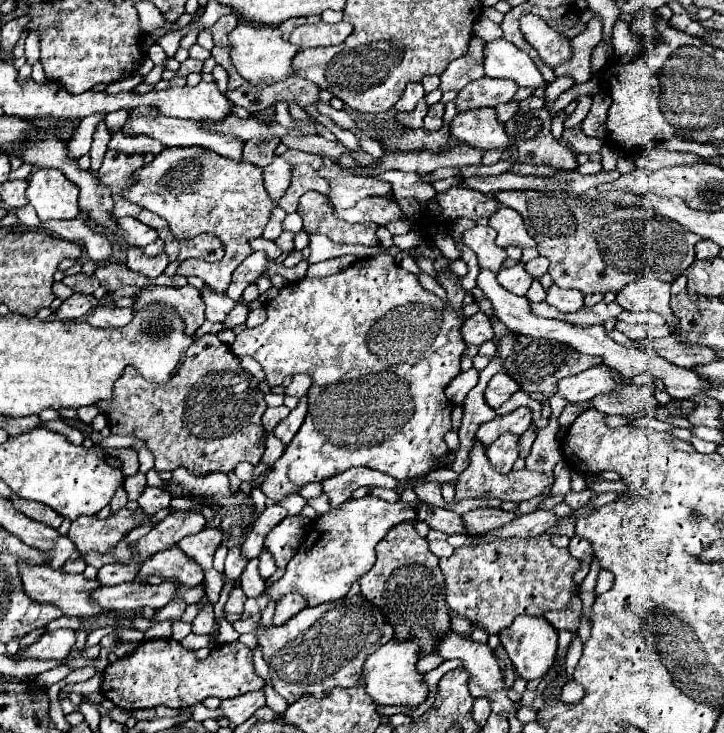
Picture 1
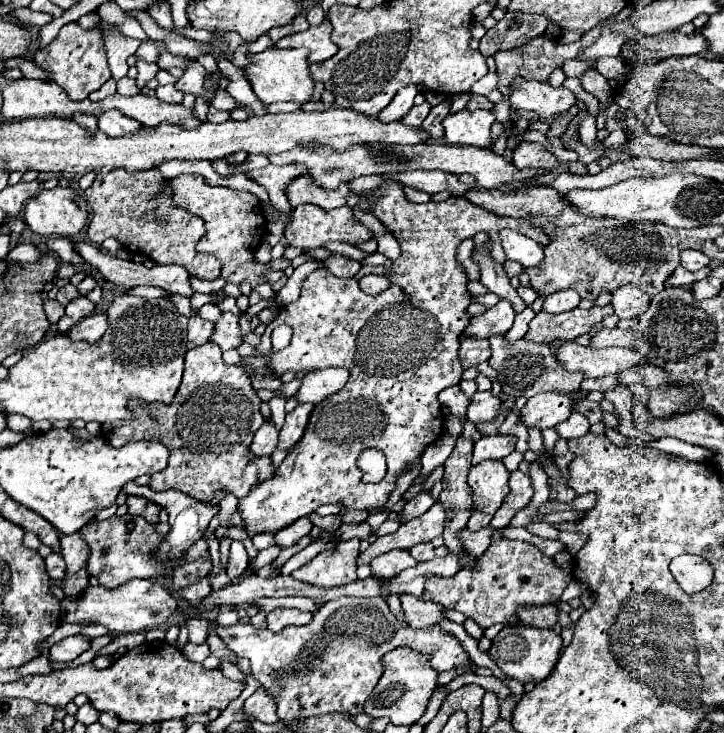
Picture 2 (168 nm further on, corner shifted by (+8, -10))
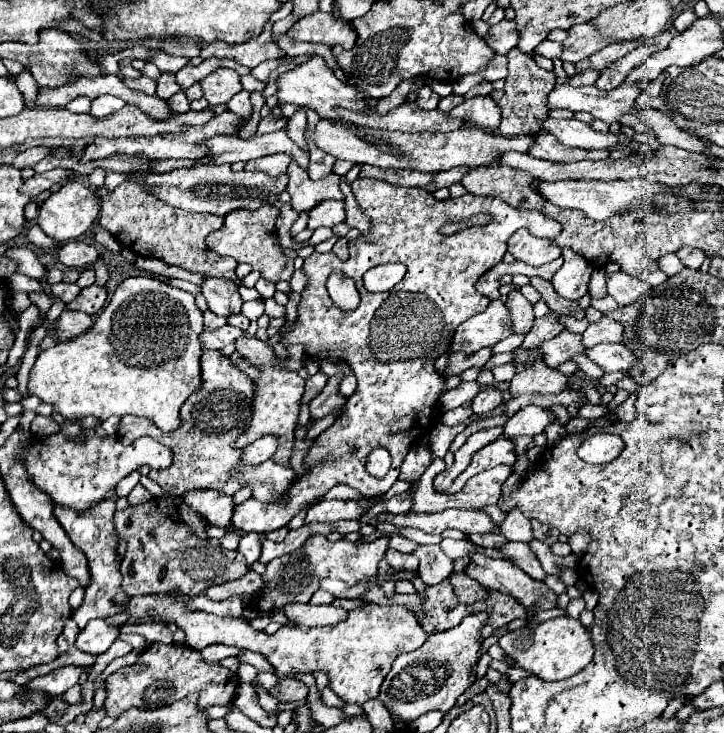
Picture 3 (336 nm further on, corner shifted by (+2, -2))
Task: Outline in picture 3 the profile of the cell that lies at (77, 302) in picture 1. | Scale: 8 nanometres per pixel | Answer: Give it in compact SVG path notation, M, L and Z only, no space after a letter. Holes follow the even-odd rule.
M92 285L92 287L82 289L80 295L66 305L66 309L68 311L84 311L88 315L94 315L104 307L104 303L106 303L106 289Z

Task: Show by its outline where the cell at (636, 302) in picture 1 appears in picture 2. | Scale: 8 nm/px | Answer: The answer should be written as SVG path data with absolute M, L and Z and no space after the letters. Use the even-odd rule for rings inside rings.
M636 285L618 287L616 291L612 291L612 301L610 301L614 313L620 319L630 319L634 315L640 315L642 311L648 309L648 303L650 303L650 295Z

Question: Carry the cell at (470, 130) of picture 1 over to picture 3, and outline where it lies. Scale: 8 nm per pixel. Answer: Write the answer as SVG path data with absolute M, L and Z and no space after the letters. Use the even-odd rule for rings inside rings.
M474 97L454 107L450 117L464 119L468 125L484 131L496 131L500 125L500 107L490 97Z

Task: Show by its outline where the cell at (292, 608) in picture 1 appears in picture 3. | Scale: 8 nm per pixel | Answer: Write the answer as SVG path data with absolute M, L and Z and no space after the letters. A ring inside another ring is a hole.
M290 603L282 609L288 621L306 627L322 627L346 619L346 611L332 605L312 605L312 603Z

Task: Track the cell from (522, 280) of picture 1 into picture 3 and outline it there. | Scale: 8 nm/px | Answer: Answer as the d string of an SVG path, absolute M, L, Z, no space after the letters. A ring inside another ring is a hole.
M496 299L490 301L490 305L482 313L458 325L450 351L474 353L482 347L496 345L510 333L510 311L500 299Z

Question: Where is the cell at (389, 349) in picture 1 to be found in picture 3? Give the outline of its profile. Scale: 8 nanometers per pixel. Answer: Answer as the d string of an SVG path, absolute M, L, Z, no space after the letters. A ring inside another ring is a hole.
M370 177L356 179L352 191L358 205L370 215L372 229L360 241L350 241L348 261L338 259L334 253L312 253L304 259L302 271L308 277L308 285L302 291L296 321L286 321L280 327L280 343L284 347L300 343L306 355L316 359L346 361L358 377L358 389L346 397L338 419L314 439L314 445L304 457L306 471L290 483L286 503L272 501L266 505L258 499L246 499L236 505L232 527L242 533L270 533L288 525L294 515L340 483L350 485L364 497L384 495L398 481L400 465L412 443L418 435L430 433L438 423L440 395L446 389L446 377L436 371L434 363L450 349L456 327L484 311L490 303L488 297L474 289L480 275L504 257L508 239L516 229L524 227L548 239L556 239L558 231L562 231L562 225L542 211L516 209L496 197L474 197L468 193L458 199L450 197L438 201L424 189L398 187ZM478 213L490 215L490 223L468 225L454 235L440 233L446 223L466 223ZM382 263L404 263L408 271L394 289L370 293L362 285L362 275ZM334 271L342 271L354 279L362 297L358 309L350 315L344 315L326 291L326 281ZM376 445L386 447L392 455L392 467L382 479L368 475L364 469L366 455Z

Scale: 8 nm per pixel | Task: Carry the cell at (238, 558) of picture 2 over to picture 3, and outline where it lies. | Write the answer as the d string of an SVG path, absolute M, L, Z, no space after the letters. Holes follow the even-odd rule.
M246 533L240 537L238 551L244 555L248 565L258 561L258 557L260 557L260 539L262 539L262 535L254 535L254 533Z

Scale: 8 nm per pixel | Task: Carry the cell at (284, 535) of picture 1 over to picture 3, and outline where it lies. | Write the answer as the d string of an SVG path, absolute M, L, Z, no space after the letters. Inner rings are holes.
M338 499L320 501L308 509L304 523L334 523L340 519L358 519L370 505L372 505L372 499L368 501L338 501Z

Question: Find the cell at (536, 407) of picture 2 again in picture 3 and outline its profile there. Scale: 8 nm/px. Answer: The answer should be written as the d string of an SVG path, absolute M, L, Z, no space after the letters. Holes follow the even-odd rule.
M526 405L514 417L510 417L504 425L504 437L516 439L520 435L538 435L552 421L556 421L556 413L550 407Z

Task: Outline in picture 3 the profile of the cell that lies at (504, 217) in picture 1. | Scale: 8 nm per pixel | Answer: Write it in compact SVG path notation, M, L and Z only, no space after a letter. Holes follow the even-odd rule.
M518 229L508 239L508 251L528 265L540 267L544 263L550 263L560 257L560 247L554 245L550 239L542 239L532 235L528 229Z

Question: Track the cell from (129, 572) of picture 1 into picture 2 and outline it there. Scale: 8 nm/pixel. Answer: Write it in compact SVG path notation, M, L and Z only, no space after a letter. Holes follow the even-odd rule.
M129 481L124 485L122 491L128 496L144 497L154 503L158 503L160 507L164 507L164 509L168 511L168 522L172 529L170 529L170 533L164 537L164 541L162 541L160 547L158 547L158 559L178 559L178 557L182 557L194 541L202 539L202 535L204 535L204 531L206 531L210 519L218 513L218 507L206 505L206 503L202 503L202 501L198 501L198 499L192 499L190 495L184 495L182 491L174 491L174 489L155 492L152 491L148 485L138 485L135 481Z

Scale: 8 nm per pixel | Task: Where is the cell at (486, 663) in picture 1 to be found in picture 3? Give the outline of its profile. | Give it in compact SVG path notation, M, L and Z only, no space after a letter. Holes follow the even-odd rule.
M168 591L168 593L146 593L146 595L136 595L130 597L124 605L122 611L130 615L130 623L140 623L140 621L174 621L188 637L188 645L194 649L204 649L206 645L212 643L224 643L224 645L234 645L240 649L250 649L256 651L260 655L264 655L264 659L274 667L276 677L290 677L296 679L298 673L316 673L322 671L328 677L328 687L342 697L346 703L358 703L364 705L370 699L378 697L378 689L384 681L384 677L388 675L394 659L402 653L410 653L414 649L418 649L422 645L422 639L428 637L428 633L422 629L422 625L418 623L416 615L406 607L406 605L378 605L378 603L364 603L360 609L352 609L348 611L348 617L336 625L324 625L324 627L280 627L274 635L268 635L266 631L258 631L254 629L246 619L240 617L218 617L206 611L190 611L186 607L186 597L178 591Z

